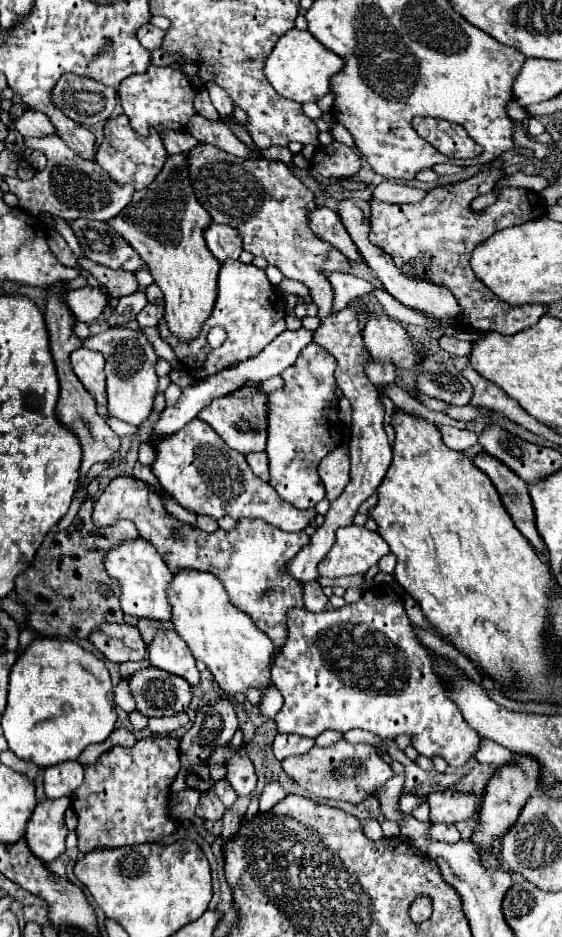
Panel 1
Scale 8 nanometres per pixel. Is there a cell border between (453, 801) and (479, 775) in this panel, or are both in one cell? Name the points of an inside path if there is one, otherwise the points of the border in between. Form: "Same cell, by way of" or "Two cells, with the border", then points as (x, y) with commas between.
Two cells, with the border (448, 789), (453, 791), (462, 791), (465, 793), (474, 793), (475, 795), (477, 795), (477, 797), (480, 798)

